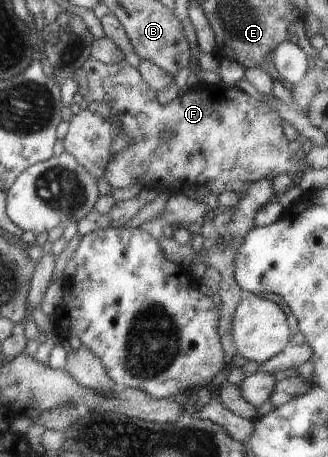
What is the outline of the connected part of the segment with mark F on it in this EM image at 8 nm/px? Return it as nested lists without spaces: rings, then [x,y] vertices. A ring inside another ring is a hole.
[[[90,58],[84,62],[84,65],[80,69],[75,71],[73,78],[79,85],[78,92],[82,94],[84,105],[90,104],[92,101],[107,103],[107,105],[111,107],[111,115],[115,119],[116,125],[119,127],[118,132],[125,132],[130,138],[130,143],[125,151],[116,153],[107,163],[104,178],[113,188],[127,188],[130,187],[130,185],[134,185],[134,183],[141,183],[143,185],[142,189],[151,188],[152,190],[157,190],[160,193],[165,192],[169,196],[172,196],[184,192],[185,188],[188,188],[189,186],[199,185],[204,191],[211,191],[217,196],[224,191],[236,191],[236,193],[240,193],[240,196],[242,197],[243,193],[255,181],[261,179],[272,181],[274,177],[278,177],[278,175],[282,175],[282,173],[286,173],[286,175],[291,176],[293,179],[297,179],[298,176],[302,174],[301,160],[290,150],[290,147],[288,146],[290,145],[290,142],[282,132],[281,115],[276,110],[271,109],[268,104],[262,103],[249,96],[237,86],[226,86],[221,83],[205,83],[203,86],[192,87],[190,90],[181,92],[176,99],[173,99],[170,103],[164,104],[158,100],[158,93],[147,84],[146,79],[144,79],[139,70],[125,61],[119,64],[110,65]]]

